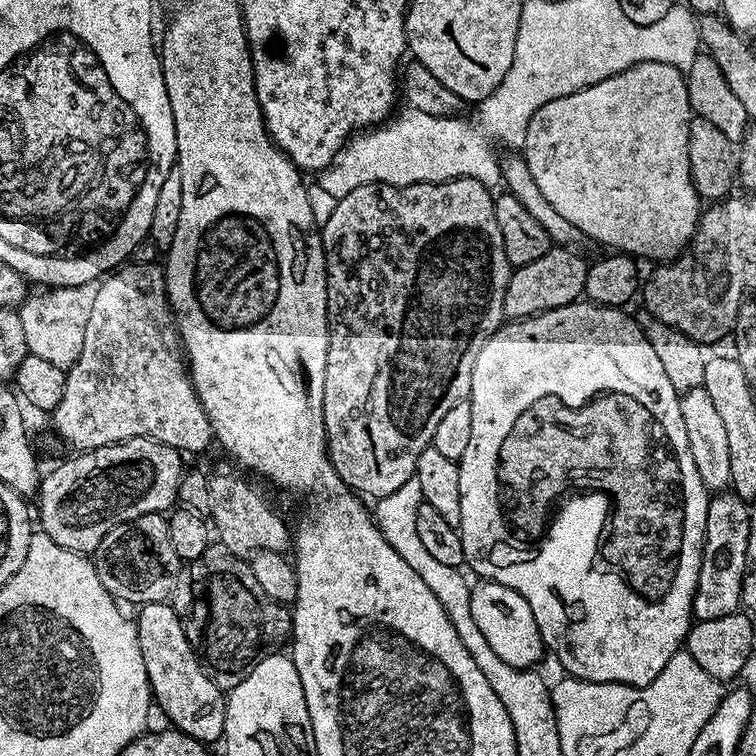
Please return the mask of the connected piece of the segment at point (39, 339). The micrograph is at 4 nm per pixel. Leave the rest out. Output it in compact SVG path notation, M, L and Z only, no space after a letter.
M91 280L81 286L53 288L41 291L42 294L29 295L18 310L29 355L43 358L65 370L71 368L82 352L87 323L99 289L99 281Z

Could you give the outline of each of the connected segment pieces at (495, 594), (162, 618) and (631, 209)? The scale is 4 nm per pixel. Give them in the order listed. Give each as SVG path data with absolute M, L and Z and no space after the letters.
M481 579L472 584L472 597L470 598L470 610L474 613L474 622L478 630L490 642L490 647L502 662L510 662L515 668L526 668L529 670L537 667L546 649L540 638L538 622L534 622L534 614L522 594L510 590L510 586L495 584L492 580Z
M168 602L145 604L139 609L140 617L134 620L142 662L146 662L148 685L152 687L155 707L168 715L167 723L171 727L212 746L215 740L217 743L224 735L226 696L212 680L200 657L192 649L192 643L186 638L181 613L179 616L170 605Z
M642 62L625 72L614 74L602 82L598 82L589 88L578 90L569 96L563 96L557 100L546 102L530 118L530 126L526 130L522 155L526 166L530 168L530 174L534 176L534 182L538 184L538 190L542 190L546 202L566 218L566 222L574 222L578 230L582 230L588 236L589 241L605 244L605 249L615 250L620 254L627 254L633 258L645 256L651 262L664 262L675 257L681 250L687 249L688 241L691 240L696 223L700 220L702 201L692 185L690 174L690 162L688 161L688 128L694 119L687 96L687 82L685 73L681 69L663 64L662 62Z

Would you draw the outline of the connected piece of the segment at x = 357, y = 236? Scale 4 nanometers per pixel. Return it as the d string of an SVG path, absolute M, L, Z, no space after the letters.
M454 178L437 184L407 184L399 188L393 184L367 184L339 197L334 214L319 229L320 244L324 248L324 272L328 275L328 357L322 382L322 414L328 439L328 457L332 468L353 493L361 497L379 498L391 494L402 482L413 479L418 466L418 454L430 447L438 422L450 406L469 399L472 394L474 362L482 346L505 323L504 299L508 279L514 271L502 250L502 234L494 218L496 201L493 193L474 178Z

